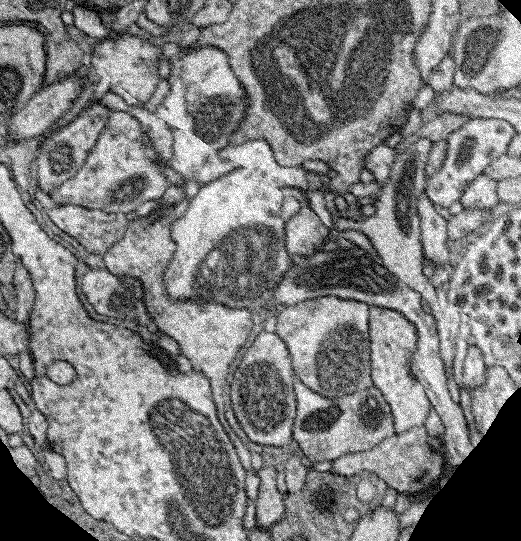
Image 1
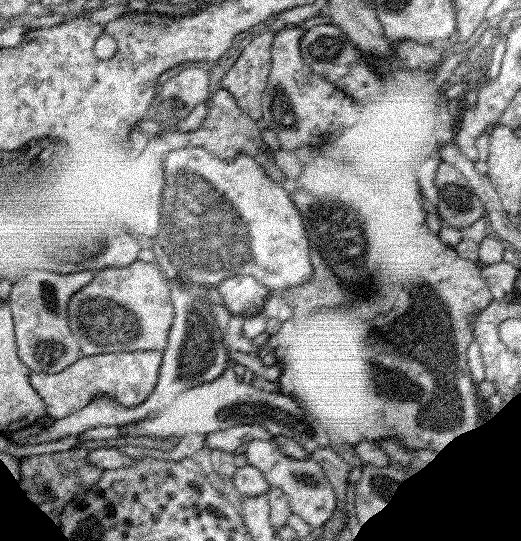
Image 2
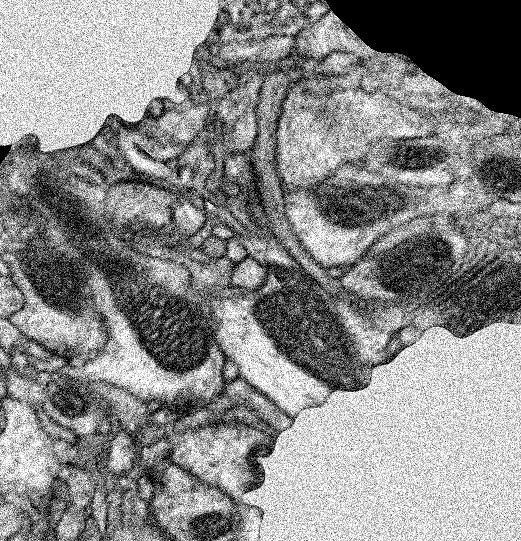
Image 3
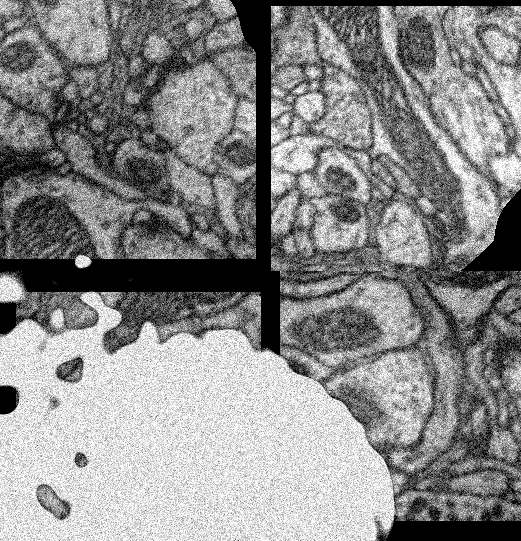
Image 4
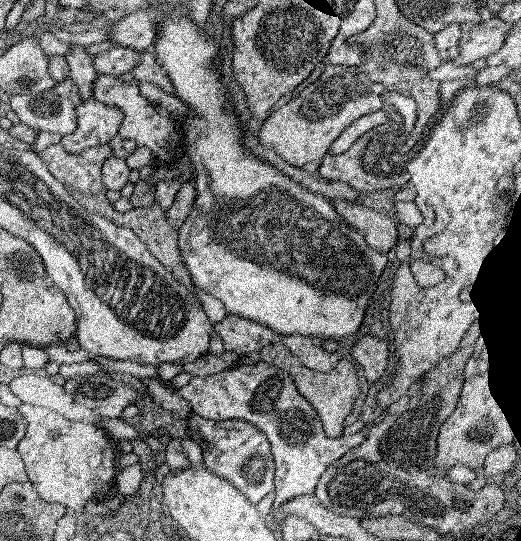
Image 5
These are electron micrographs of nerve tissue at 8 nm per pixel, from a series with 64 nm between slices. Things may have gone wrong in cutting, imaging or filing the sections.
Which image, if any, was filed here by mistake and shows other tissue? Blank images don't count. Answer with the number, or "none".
none

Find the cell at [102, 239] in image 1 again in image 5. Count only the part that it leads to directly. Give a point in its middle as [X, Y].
[334, 394]

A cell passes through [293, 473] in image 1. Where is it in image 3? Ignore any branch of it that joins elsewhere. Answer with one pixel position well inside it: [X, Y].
[503, 209]

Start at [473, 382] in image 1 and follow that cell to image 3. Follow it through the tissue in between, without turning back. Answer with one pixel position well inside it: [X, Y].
[275, 48]

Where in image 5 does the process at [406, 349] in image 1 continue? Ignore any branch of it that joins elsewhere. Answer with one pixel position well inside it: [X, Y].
[284, 23]

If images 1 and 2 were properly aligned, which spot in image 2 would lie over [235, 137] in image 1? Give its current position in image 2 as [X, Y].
[319, 248]

